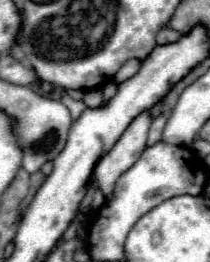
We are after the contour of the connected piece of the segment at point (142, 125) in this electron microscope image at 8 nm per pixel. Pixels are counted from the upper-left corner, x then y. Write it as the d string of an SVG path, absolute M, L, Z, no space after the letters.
M150 111L140 113L128 125L128 129L122 133L122 137L116 141L116 145L104 157L100 157L100 161L96 163L94 179L106 197L112 195L114 181L124 171L128 171L136 163L140 153L146 149L146 137L148 137L150 123L152 123Z

